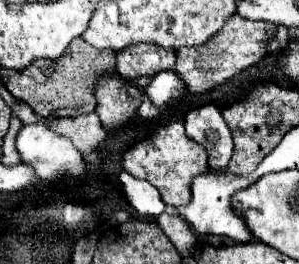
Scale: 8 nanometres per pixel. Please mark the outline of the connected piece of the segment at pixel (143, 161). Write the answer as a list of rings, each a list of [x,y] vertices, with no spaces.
[[[171,119],[167,123],[161,123],[159,129],[145,141],[137,143],[133,149],[129,149],[123,155],[123,169],[131,173],[137,179],[145,179],[151,185],[155,185],[165,201],[165,205],[171,207],[183,207],[189,205],[189,185],[197,173],[207,173],[207,153],[201,145],[187,139],[185,127],[181,119]]]

